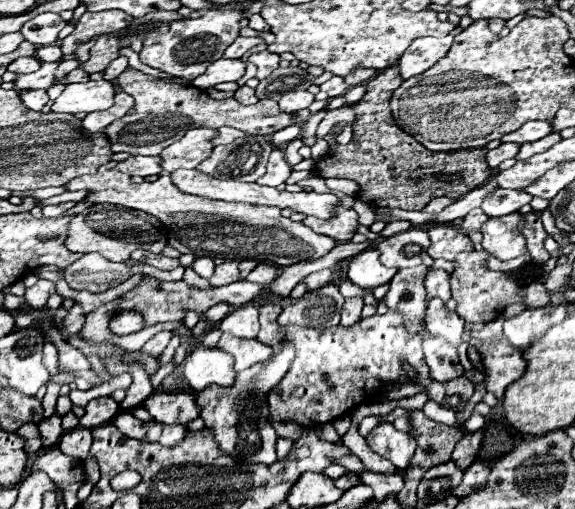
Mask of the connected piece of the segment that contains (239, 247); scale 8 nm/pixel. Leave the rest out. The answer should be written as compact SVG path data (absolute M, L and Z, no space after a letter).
M117 162L102 165L96 173L80 175L64 185L68 191L88 191L86 203L110 203L118 207L128 207L154 215L158 221L170 229L170 247L180 253L192 253L196 257L212 259L256 259L274 261L274 265L288 267L298 261L310 261L326 255L334 249L336 241L314 233L304 223L294 223L282 217L278 207L250 205L250 203L226 203L206 197L194 197L180 193L168 175L160 175L156 181L134 183L130 177L116 171Z

